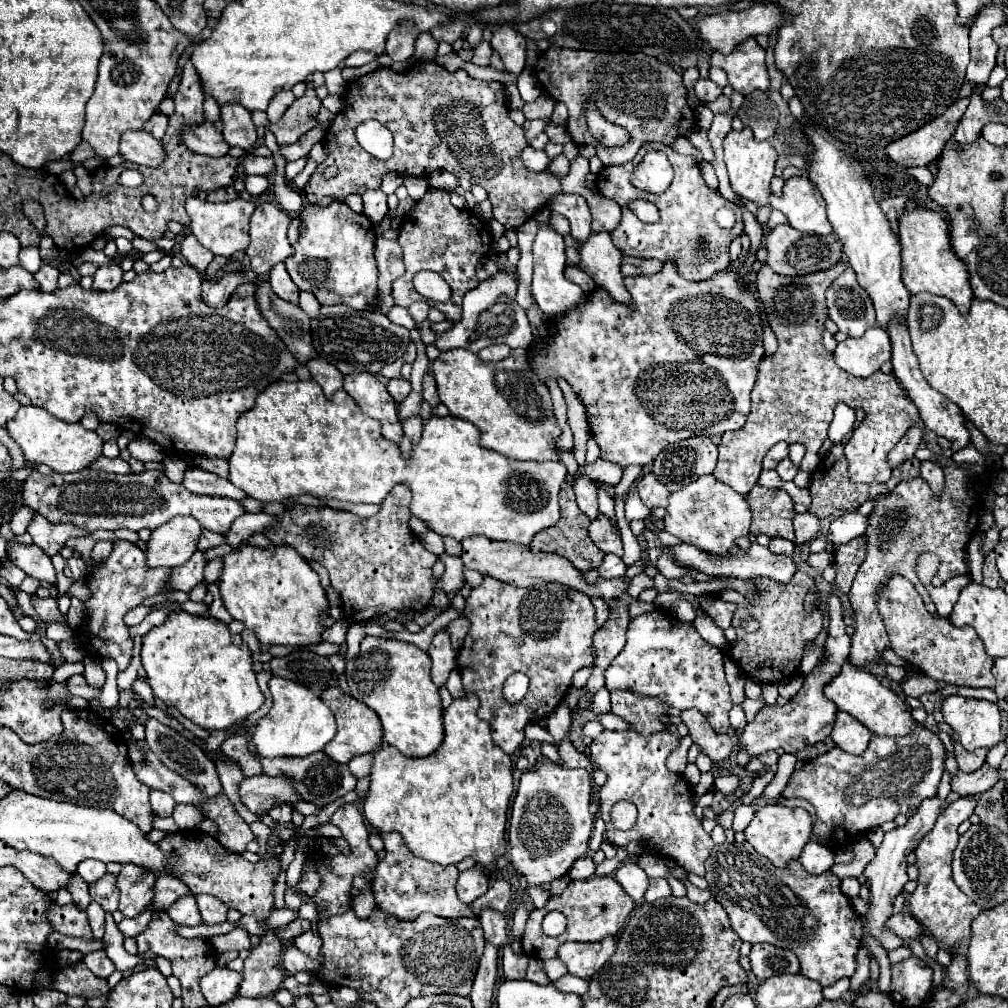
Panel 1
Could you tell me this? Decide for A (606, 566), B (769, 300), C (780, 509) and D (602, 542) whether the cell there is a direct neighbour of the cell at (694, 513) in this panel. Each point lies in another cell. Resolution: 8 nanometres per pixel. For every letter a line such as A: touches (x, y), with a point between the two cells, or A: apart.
A: apart
B: touches (728, 484)
C: touches (750, 512)
D: apart

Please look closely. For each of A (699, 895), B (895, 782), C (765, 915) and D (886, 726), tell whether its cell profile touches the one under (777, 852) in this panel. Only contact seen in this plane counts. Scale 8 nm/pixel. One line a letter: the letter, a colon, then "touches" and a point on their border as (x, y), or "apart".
A: apart
B: touches (812, 829)
C: touches (767, 857)
D: apart

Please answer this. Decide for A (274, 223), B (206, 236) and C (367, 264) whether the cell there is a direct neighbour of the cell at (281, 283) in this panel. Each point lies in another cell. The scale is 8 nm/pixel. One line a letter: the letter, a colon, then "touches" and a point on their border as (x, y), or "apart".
A: touches (274, 265)
B: apart
C: touches (290, 277)

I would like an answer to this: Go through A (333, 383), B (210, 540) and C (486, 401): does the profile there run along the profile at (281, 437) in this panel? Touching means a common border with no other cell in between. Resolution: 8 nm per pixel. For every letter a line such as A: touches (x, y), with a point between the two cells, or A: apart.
A: touches (322, 391)
B: apart
C: touches (498, 451)

